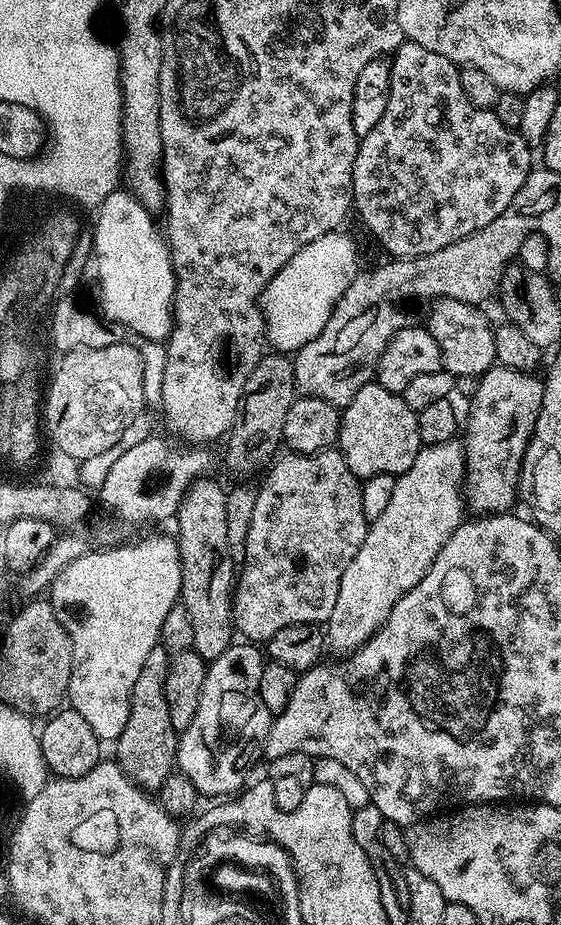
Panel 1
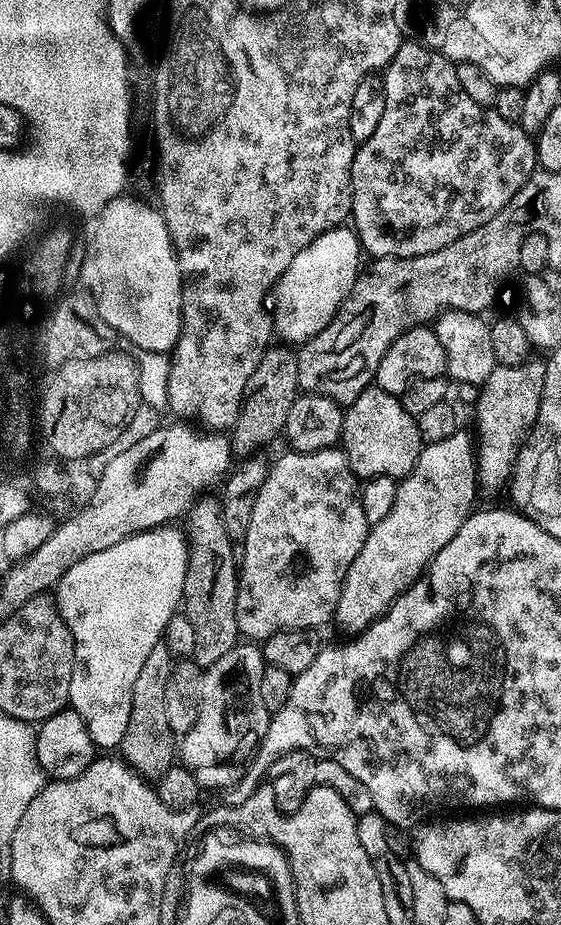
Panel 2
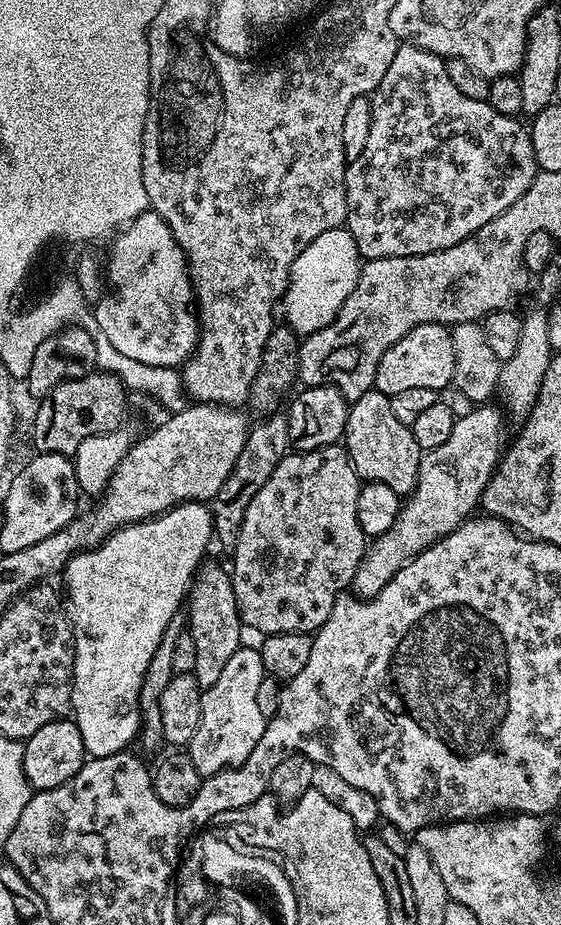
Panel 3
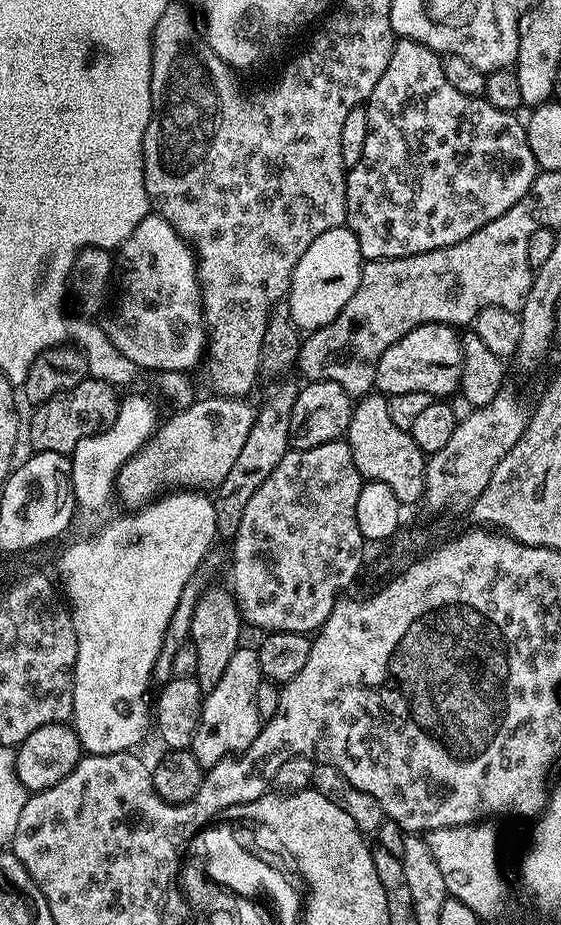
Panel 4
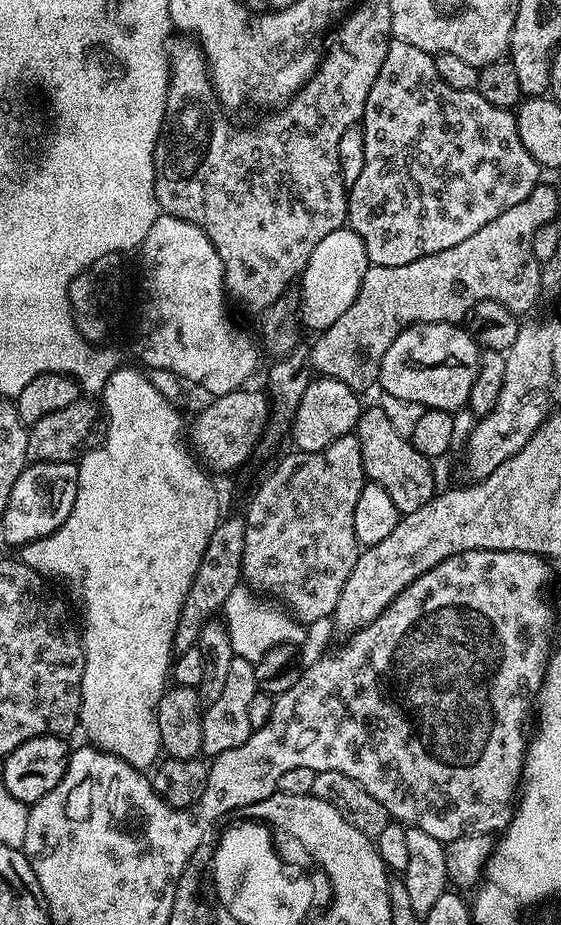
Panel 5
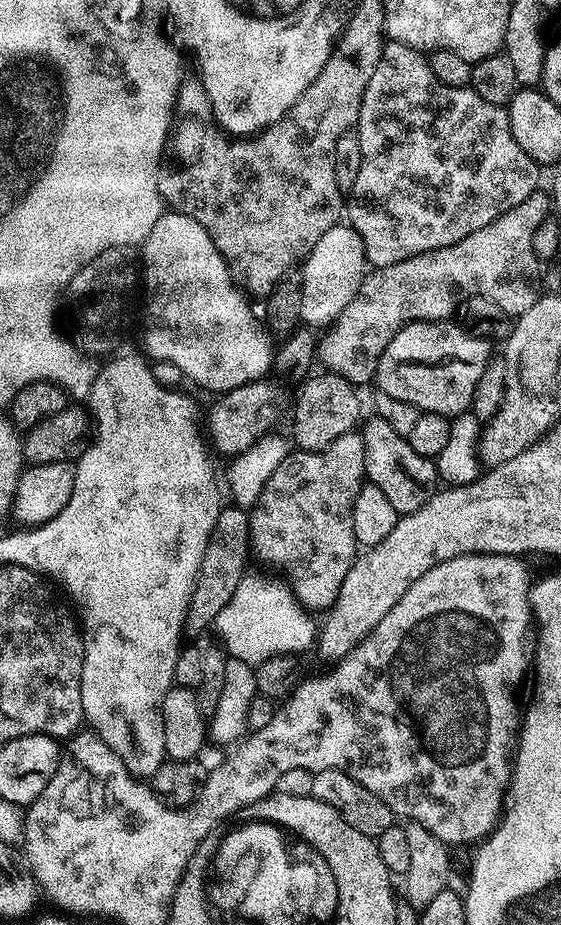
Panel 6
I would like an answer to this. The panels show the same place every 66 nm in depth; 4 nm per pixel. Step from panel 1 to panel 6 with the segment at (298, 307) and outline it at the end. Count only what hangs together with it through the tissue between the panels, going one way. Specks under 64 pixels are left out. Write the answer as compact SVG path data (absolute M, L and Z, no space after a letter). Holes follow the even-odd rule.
M344 222L326 230L326 234L318 238L318 246L314 246L307 260L303 261L302 275L304 281L302 282L301 321L308 326L335 324L338 314L342 314L342 310L346 310L346 306L350 306L350 302L358 294L360 283L364 281L366 275L366 257L362 238Z

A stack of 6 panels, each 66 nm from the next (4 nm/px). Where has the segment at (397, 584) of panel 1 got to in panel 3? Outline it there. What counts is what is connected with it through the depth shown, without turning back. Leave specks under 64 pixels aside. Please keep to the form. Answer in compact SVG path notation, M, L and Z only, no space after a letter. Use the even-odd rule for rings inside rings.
M476 406L469 410L466 415L456 417L454 431L450 433L450 438L444 445L423 453L416 489L411 496L403 501L400 516L394 522L394 526L390 526L390 530L386 530L386 534L375 537L367 545L362 562L350 585L351 591L357 597L377 596L388 585L390 578L394 578L394 574L398 574L400 568L405 568L418 553L425 552L440 537L449 536L457 526L475 513L472 511L477 511L482 494L490 482L492 473L496 471L496 465L502 459L502 449L505 447L504 420L506 421L506 416L499 407L497 407L498 409L492 407Z

